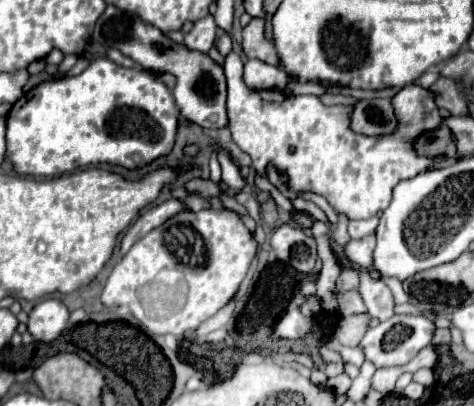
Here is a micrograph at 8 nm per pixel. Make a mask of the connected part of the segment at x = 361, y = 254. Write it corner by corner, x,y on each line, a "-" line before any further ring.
370,234
370,236
364,236
360,240
348,240
344,250
352,262
356,262
360,266
370,266
374,244
376,244
376,238
374,238
374,234

